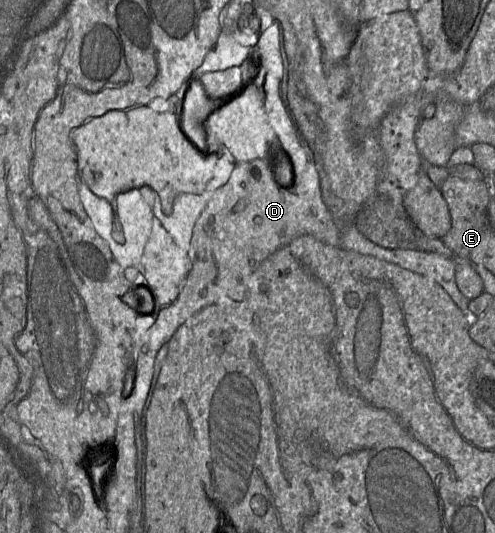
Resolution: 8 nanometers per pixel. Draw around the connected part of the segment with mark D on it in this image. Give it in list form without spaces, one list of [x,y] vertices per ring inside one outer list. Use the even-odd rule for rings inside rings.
[[[273,24],[260,36],[256,45],[252,48],[251,54],[249,55],[249,57],[241,64],[240,70],[241,70],[243,82],[244,82],[244,67],[252,67],[252,71],[257,71],[256,77],[254,78],[253,82],[257,86],[257,88],[262,96],[269,123],[272,126],[272,128],[275,132],[275,135],[277,137],[277,145],[276,145],[277,150],[273,154],[274,157],[270,156],[269,158],[262,158],[262,159],[256,159],[256,160],[248,161],[248,162],[238,163],[234,167],[228,181],[223,186],[221,186],[219,189],[217,189],[215,191],[215,193],[211,196],[211,198],[208,201],[208,203],[206,204],[204,210],[202,211],[199,218],[197,219],[194,229],[193,229],[193,235],[192,235],[190,247],[188,250],[189,271],[188,271],[188,274],[186,276],[186,279],[184,281],[184,284],[182,286],[182,289],[180,291],[178,298],[172,304],[162,308],[160,310],[160,312],[149,312],[149,313],[143,314],[143,313],[138,313],[137,310],[134,308],[133,311],[130,310],[130,313],[126,313],[127,320],[129,320],[129,316],[135,316],[135,324],[137,327],[136,333],[138,333],[138,335],[139,335],[140,353],[142,353],[142,354],[145,353],[145,351],[143,350],[144,347],[148,350],[148,352],[158,353],[158,351],[161,349],[161,347],[163,345],[165,345],[166,343],[168,343],[168,341],[171,339],[171,337],[174,335],[174,333],[177,331],[177,329],[181,325],[183,325],[189,318],[191,318],[193,315],[198,313],[204,307],[207,307],[210,305],[238,304],[238,303],[242,302],[246,298],[246,295],[247,295],[249,279],[251,277],[251,275],[253,274],[253,272],[259,267],[259,265],[265,259],[267,259],[271,254],[273,254],[280,248],[288,245],[291,241],[293,241],[295,238],[297,238],[301,235],[311,235],[323,243],[326,243],[326,244],[329,244],[332,246],[340,246],[346,250],[350,250],[350,251],[360,253],[363,255],[369,255],[369,256],[375,257],[379,260],[398,265],[401,268],[404,268],[404,269],[414,272],[416,274],[425,276],[425,277],[433,280],[437,284],[439,284],[445,290],[445,292],[450,296],[452,301],[460,308],[460,310],[467,315],[467,317],[472,318],[473,320],[477,321],[477,318],[468,309],[469,301],[467,300],[467,298],[465,298],[461,294],[461,292],[459,291],[459,289],[457,287],[455,261],[453,259],[448,259],[448,258],[445,258],[445,257],[435,254],[435,253],[427,253],[427,252],[422,252],[422,251],[404,250],[404,249],[386,249],[386,248],[380,247],[378,245],[376,245],[375,243],[371,242],[370,240],[368,240],[367,238],[365,238],[358,231],[356,225],[352,225],[344,231],[340,231],[337,228],[330,211],[328,210],[327,206],[325,205],[325,203],[323,201],[322,194],[321,194],[320,181],[318,178],[319,174],[318,174],[316,166],[312,160],[312,156],[310,155],[309,150],[306,148],[306,140],[300,134],[299,129],[297,128],[297,126],[294,122],[294,119],[291,117],[288,109],[286,108],[286,105],[280,95],[280,92],[279,92],[278,82],[280,79],[283,79],[283,64],[282,64],[282,62],[283,62],[284,68],[285,68],[285,79],[287,79],[288,63],[287,63],[285,48],[283,45],[281,29],[277,24]],[[277,156],[283,156],[284,158],[286,158],[287,165],[289,165],[291,167],[291,177],[289,179],[290,183],[288,181],[288,185],[289,185],[288,187],[283,182],[282,182],[282,184],[280,184],[278,182],[278,180],[275,178],[274,170],[273,170],[273,158],[275,158]]]

